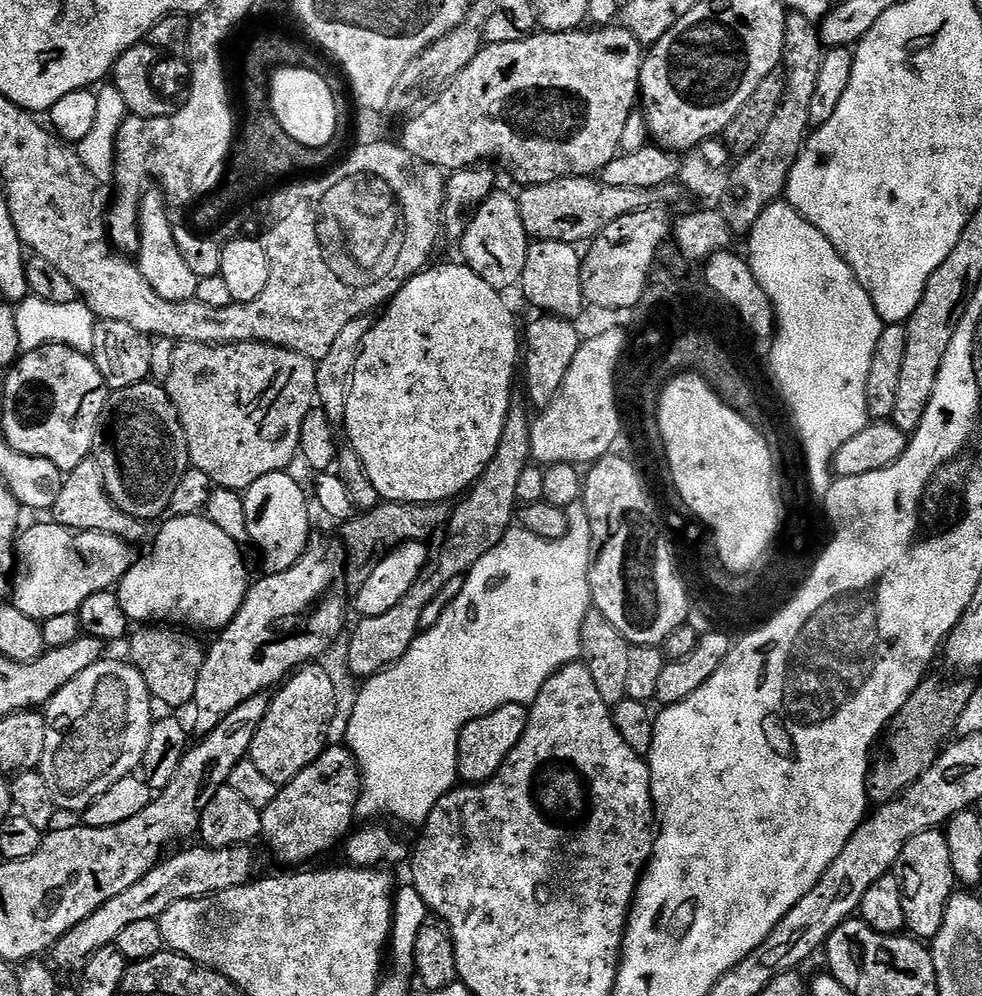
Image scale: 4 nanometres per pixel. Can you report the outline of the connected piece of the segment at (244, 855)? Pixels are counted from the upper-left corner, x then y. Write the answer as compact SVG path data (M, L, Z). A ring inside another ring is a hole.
M199 847L188 848L177 856L169 855L163 862L155 864L141 880L134 882L130 890L122 890L122 894L110 898L110 902L106 902L101 908L94 910L94 914L78 922L78 926L69 930L50 950L50 963L57 973L78 974L94 953L113 943L118 934L122 934L122 930L126 930L126 926L133 922L159 920L164 911L174 906L174 902L212 896L222 890L237 888L249 883L257 875L256 856L251 852L251 847Z

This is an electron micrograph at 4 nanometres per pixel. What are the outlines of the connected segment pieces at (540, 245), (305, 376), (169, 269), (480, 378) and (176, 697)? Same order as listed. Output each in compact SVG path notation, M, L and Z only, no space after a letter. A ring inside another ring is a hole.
M537 240L529 243L526 254L526 270L522 274L519 287L524 288L524 296L540 308L541 313L559 316L562 320L579 321L579 316L586 309L582 290L582 252L577 245L553 240Z
M189 340L177 343L174 350L174 366L170 366L170 378L166 382L166 387L178 418L182 422L182 430L186 434L191 467L202 470L202 474L207 474L215 487L229 488L241 494L247 492L250 486L254 486L258 478L266 478L266 474L291 469L292 459L295 461L300 451L302 418L306 418L306 414L317 403L316 365L317 361L310 359L306 354L298 354L289 348L279 348L273 344L259 344L256 340L248 344L199 344Z
M145 191L140 202L140 251L138 267L140 273L150 282L150 286L162 298L170 302L186 302L196 298L196 275L190 266L186 266L186 258L178 250L172 233L172 220L164 209L166 197L163 191ZM140 259L140 260L139 260Z
M457 262L457 264L440 264L435 266L429 266L424 271L419 272L417 276L412 276L401 286L398 290L398 294L392 297L388 301L386 307L383 309L382 315L384 317L381 320L377 319L373 323L370 334L364 339L364 346L358 358L358 366L354 370L354 382L350 386L350 398L346 402L346 418L342 425L342 432L348 435L347 443L356 451L358 458L362 462L362 466L366 466L366 474L370 478L370 482L374 482L374 490L378 490L381 501L387 502L393 500L399 504L439 504L441 502L451 501L451 496L459 497L461 494L467 493L475 484L476 479L486 470L486 466L494 458L494 454L498 450L498 442L502 438L504 433L504 427L506 426L506 414L508 413L508 407L511 406L514 399L514 393L512 393L512 379L518 376L518 361L522 356L522 332L516 329L516 320L512 317L512 312L508 309L508 304L504 301L505 297L494 291L482 278L478 278L478 274L474 274L474 270L470 270L468 265L463 262Z
M140 626L127 641L128 652L132 655L130 662L142 674L153 701L160 703L161 700L168 710L180 710L176 708L184 708L187 704L189 707L196 699L198 674L202 674L206 648L191 635L195 636L176 626Z

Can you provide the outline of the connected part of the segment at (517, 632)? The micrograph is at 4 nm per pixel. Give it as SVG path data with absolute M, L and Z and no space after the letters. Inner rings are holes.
M583 506L567 509L567 513L568 533L557 540L538 540L534 534L525 532L519 526L509 528L507 534L502 538L502 542L498 542L498 546L494 546L494 550L490 550L490 554L486 554L486 558L479 560L469 570L467 576L463 577L462 583L459 585L460 593L453 598L452 605L437 618L436 625L429 632L428 629L421 631L410 646L410 650L397 664L393 664L385 672L379 672L378 675L363 681L364 689L357 694L356 705L352 708L352 717L348 720L348 740L346 740L346 746L351 750L357 764L360 765L362 773L362 791L360 800L356 803L356 815L361 821L371 821L373 819L371 816L392 815L394 819L401 820L404 824L423 825L430 810L434 810L438 801L447 792L451 792L457 783L458 738L465 726L474 718L482 718L482 714L490 714L494 710L498 710L498 706L531 705L532 701L538 698L544 681L551 678L560 668L564 668L567 664L577 663L581 659L582 626L593 607L588 575L594 563L594 544L592 548L594 537L590 518Z

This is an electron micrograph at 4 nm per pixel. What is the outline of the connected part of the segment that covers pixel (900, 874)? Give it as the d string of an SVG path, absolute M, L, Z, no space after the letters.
M931 828L906 842L906 850L898 858L894 875L902 886L902 910L906 910L906 928L915 939L930 942L942 930L946 906L958 881L950 862L948 837L940 828Z

